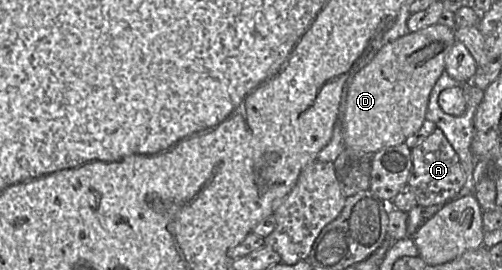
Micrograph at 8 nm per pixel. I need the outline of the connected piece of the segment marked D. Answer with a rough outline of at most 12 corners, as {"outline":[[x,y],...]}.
{"outline":[[455,29],[384,45],[352,73],[346,148],[373,155],[426,120]]}

